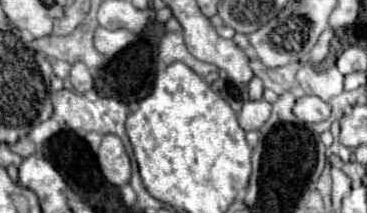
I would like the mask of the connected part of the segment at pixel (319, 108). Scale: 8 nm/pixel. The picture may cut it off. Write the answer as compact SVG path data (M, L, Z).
M303 96L295 104L295 116L307 124L323 122L331 116L331 106L317 96Z

